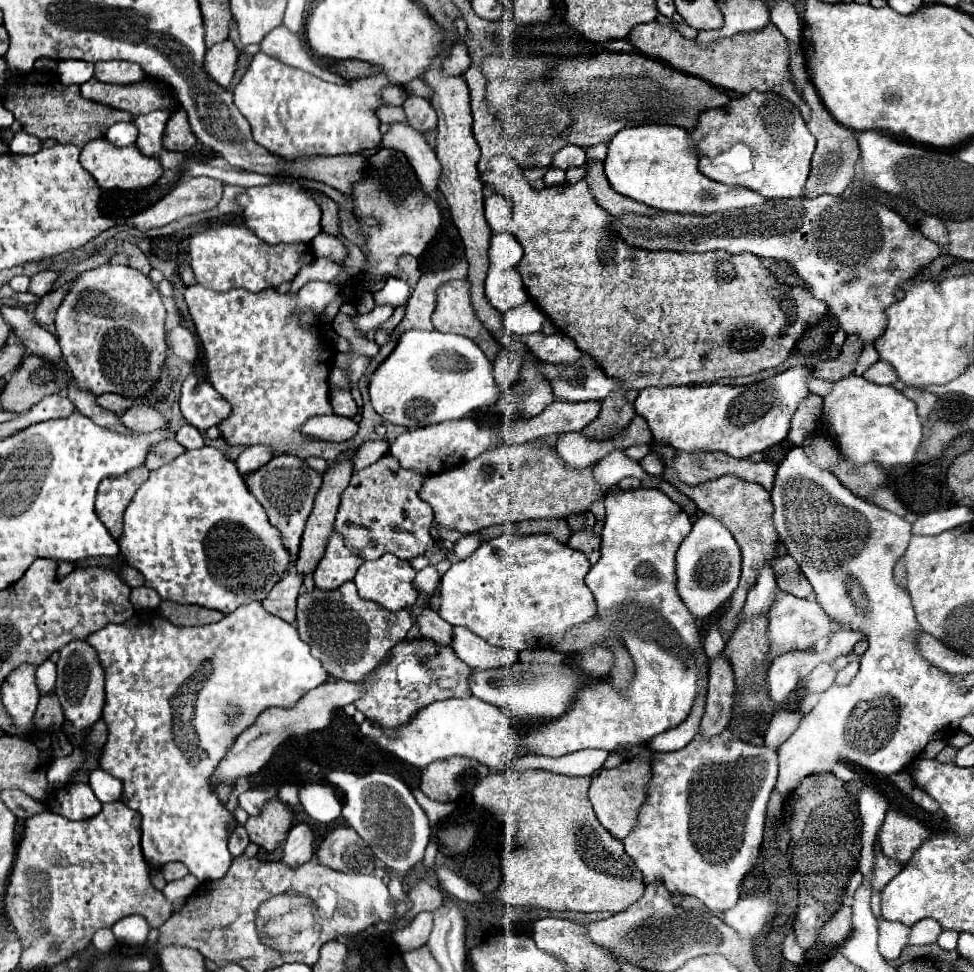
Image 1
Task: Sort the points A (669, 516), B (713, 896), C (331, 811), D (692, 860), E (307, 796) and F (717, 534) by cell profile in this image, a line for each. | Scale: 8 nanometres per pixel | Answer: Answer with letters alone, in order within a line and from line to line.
A
B D
C E
F

